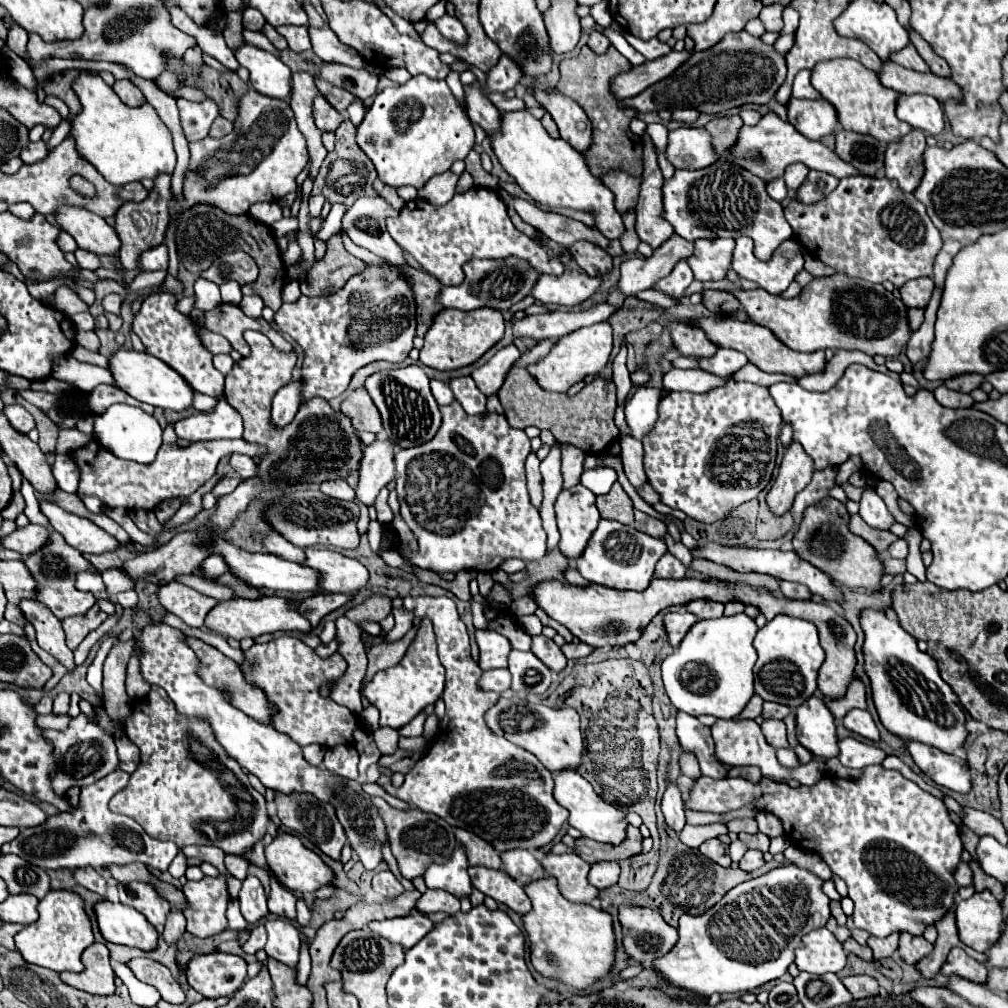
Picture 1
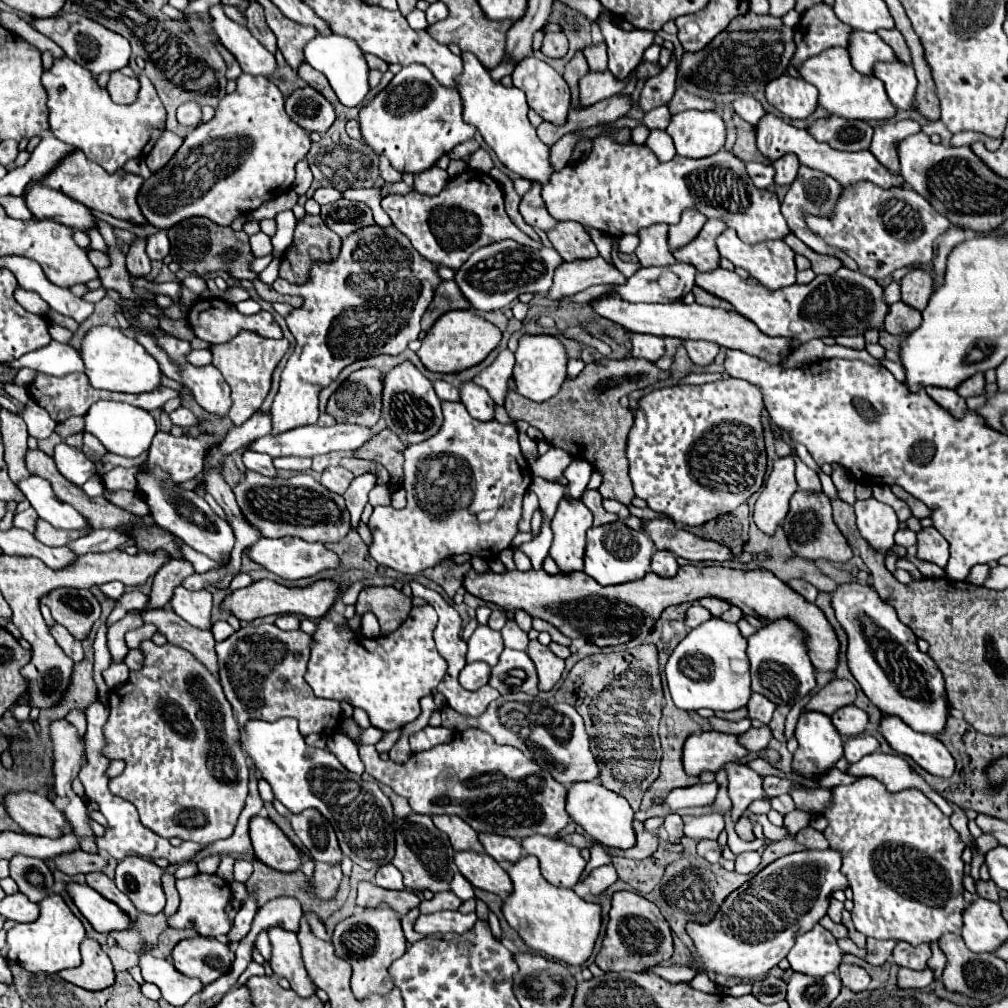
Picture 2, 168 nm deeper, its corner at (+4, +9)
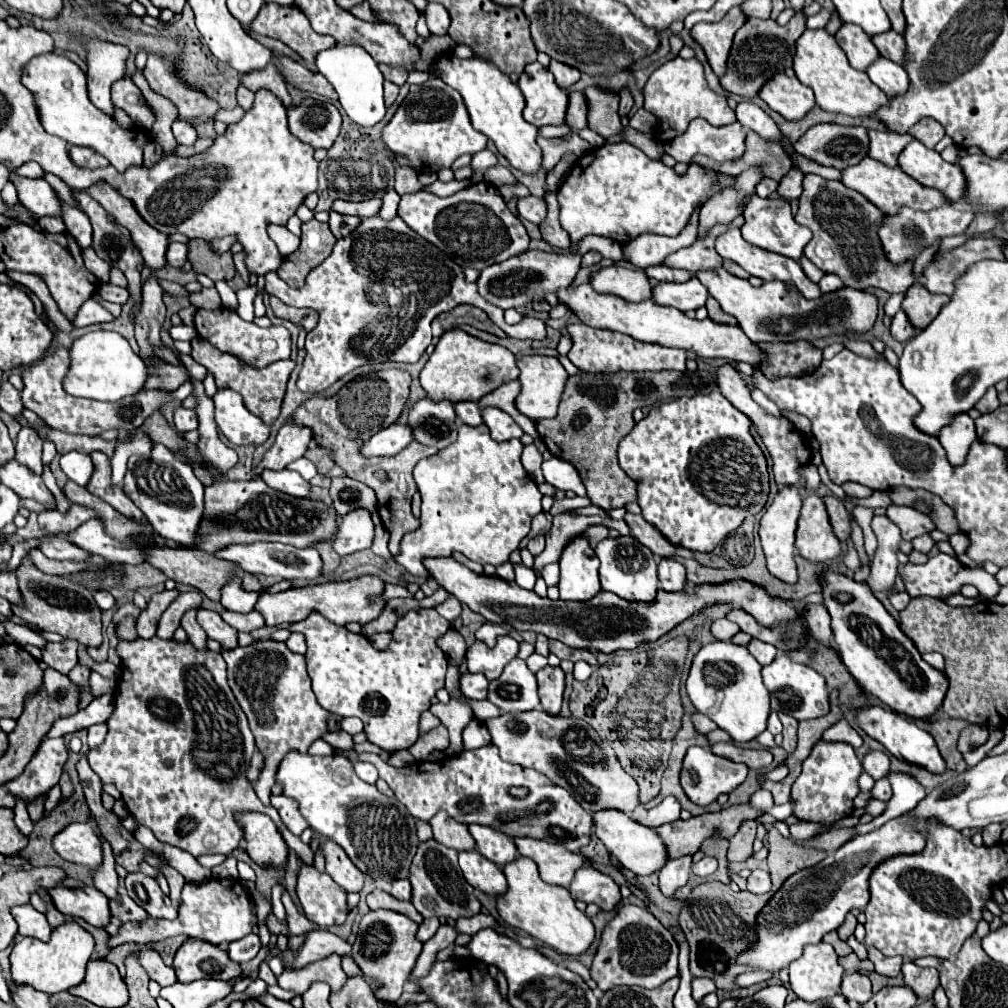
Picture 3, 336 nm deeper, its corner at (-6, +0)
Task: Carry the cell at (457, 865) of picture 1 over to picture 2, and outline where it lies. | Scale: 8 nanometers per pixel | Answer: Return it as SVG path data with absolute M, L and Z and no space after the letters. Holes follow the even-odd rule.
M455 874L453 882L451 882L451 890L453 890L453 894L457 894L463 900L473 898L473 886L461 874Z

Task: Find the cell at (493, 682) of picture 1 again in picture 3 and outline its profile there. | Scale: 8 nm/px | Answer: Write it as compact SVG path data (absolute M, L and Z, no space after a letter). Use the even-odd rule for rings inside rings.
M465 673L461 677L461 691L469 699L485 699L487 697L487 687L489 687L489 681L487 681L485 675Z

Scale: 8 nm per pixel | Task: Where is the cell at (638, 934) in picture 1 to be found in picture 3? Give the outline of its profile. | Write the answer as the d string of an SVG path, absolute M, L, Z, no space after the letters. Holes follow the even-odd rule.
M623 905L601 935L601 943L591 965L591 977L601 991L617 985L639 985L643 989L655 989L679 973L677 957L677 941L651 911L637 905Z

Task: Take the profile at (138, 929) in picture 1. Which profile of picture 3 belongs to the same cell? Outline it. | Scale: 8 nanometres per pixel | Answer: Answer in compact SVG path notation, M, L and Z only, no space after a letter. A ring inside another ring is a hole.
M55 887L51 889L51 899L55 907L69 917L81 917L89 925L105 929L111 923L109 899L97 891L95 887L81 887L81 889L67 889Z

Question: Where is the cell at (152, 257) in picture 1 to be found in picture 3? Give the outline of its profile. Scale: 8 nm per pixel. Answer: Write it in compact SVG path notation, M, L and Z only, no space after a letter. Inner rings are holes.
M169 243L167 263L171 267L183 267L185 261L187 261L187 245L185 243Z

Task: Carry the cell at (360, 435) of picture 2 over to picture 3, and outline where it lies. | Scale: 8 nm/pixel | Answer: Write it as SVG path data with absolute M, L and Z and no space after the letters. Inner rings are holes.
M393 423L391 427L375 433L367 443L359 447L363 457L375 457L375 455L395 455L403 447L407 447L413 441L411 429L407 425Z

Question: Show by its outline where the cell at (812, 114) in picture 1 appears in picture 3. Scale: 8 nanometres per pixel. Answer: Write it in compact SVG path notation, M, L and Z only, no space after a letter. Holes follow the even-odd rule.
M785 73L775 75L763 85L759 97L789 121L801 121L815 107L813 91L799 79L789 79Z

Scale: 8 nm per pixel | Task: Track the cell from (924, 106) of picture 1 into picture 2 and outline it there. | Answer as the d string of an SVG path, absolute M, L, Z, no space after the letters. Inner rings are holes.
M877 62L873 66L873 76L877 76L887 90L889 100L899 110L911 110L913 94L917 88L917 78L913 66L903 62Z

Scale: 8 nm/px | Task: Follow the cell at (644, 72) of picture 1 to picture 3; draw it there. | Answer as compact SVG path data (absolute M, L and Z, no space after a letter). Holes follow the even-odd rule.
M581 91L569 93L569 107L567 107L567 125L573 131L587 127L587 101L583 99Z

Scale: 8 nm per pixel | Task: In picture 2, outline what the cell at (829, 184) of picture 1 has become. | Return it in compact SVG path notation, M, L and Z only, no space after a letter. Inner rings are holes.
M799 166L799 174L797 174L795 182L791 184L791 188L789 188L789 192L787 192L787 196L785 196L783 204L781 204L781 214L785 216L785 220L787 220L787 224L789 224L789 228L791 228L791 232L793 232L803 244L807 244L811 250L815 250L817 254L835 256L835 258L841 260L841 264L843 264L845 268L857 270L857 264L855 264L849 256L845 256L845 252L839 252L835 246L829 246L827 242L823 242L823 238L817 236L815 232L811 232L811 230L807 228L807 224L805 224L805 216L823 216L823 218L829 218L829 216L833 214L835 202L839 200L841 192L843 192L843 188L839 186L837 180L833 180L833 178L829 178L827 174L821 174L821 172L817 172L817 170L809 170L807 166Z

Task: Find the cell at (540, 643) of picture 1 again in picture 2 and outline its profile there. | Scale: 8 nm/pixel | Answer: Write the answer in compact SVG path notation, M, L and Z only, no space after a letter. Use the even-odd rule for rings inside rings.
M531 640L531 642L529 642L527 654L529 654L529 658L533 660L533 664L535 664L535 668L537 668L539 690L541 690L541 692L551 690L551 688L559 682L559 678L561 678L561 674L563 674L563 670L565 670L565 660L557 658L547 646L539 644L537 640Z

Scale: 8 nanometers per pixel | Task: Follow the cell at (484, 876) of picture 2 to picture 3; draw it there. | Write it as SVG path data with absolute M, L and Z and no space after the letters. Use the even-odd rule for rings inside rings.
M477 851L459 853L459 867L467 883L475 889L481 889L483 893L503 895L507 891L507 879L503 871Z

